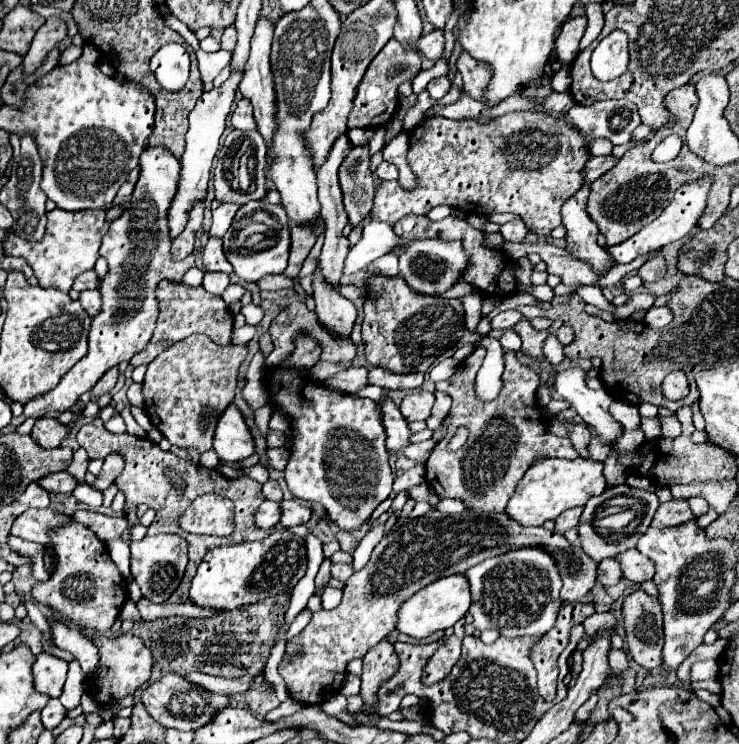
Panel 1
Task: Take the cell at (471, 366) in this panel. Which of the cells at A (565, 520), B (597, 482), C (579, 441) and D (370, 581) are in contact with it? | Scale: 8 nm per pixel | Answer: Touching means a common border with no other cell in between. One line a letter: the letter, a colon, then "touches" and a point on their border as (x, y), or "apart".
A: apart
B: touches (528, 469)
C: touches (573, 446)
D: touches (484, 511)

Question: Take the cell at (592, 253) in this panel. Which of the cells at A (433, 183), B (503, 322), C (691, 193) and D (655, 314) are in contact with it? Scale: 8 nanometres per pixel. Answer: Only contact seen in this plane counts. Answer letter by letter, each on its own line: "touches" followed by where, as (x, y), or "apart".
A: touches (567, 200)
B: apart
C: touches (609, 255)
D: apart

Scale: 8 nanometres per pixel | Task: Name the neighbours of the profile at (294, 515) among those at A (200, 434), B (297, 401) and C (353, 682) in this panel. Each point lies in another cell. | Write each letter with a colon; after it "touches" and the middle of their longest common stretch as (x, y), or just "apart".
A: apart
B: touches (301, 500)
C: apart

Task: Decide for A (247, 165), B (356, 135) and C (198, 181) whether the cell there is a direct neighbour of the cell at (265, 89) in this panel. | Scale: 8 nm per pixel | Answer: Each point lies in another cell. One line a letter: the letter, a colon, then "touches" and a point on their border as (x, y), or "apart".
A: touches (263, 139)
B: apart
C: touches (241, 79)

